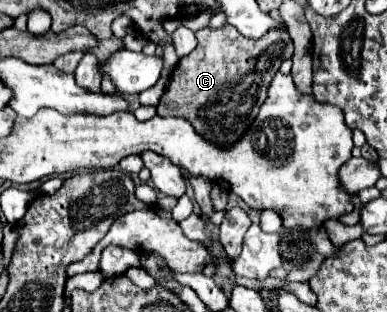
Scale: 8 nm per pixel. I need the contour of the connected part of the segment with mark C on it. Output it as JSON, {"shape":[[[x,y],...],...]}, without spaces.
{"shape":[[[226,24],[222,28],[204,28],[200,32],[196,32],[198,38],[198,46],[184,56],[176,70],[170,76],[170,84],[168,90],[164,92],[156,114],[158,116],[188,116],[188,122],[194,126],[194,130],[206,138],[208,142],[220,146],[220,148],[230,148],[232,144],[236,144],[238,140],[242,140],[242,136],[246,134],[246,130],[252,126],[262,102],[266,100],[266,90],[270,86],[270,80],[274,78],[274,74],[278,72],[282,60],[292,56],[292,42],[288,32],[280,32],[280,30],[270,30],[270,34],[264,34],[258,40],[250,40],[244,38],[234,26]]]}

